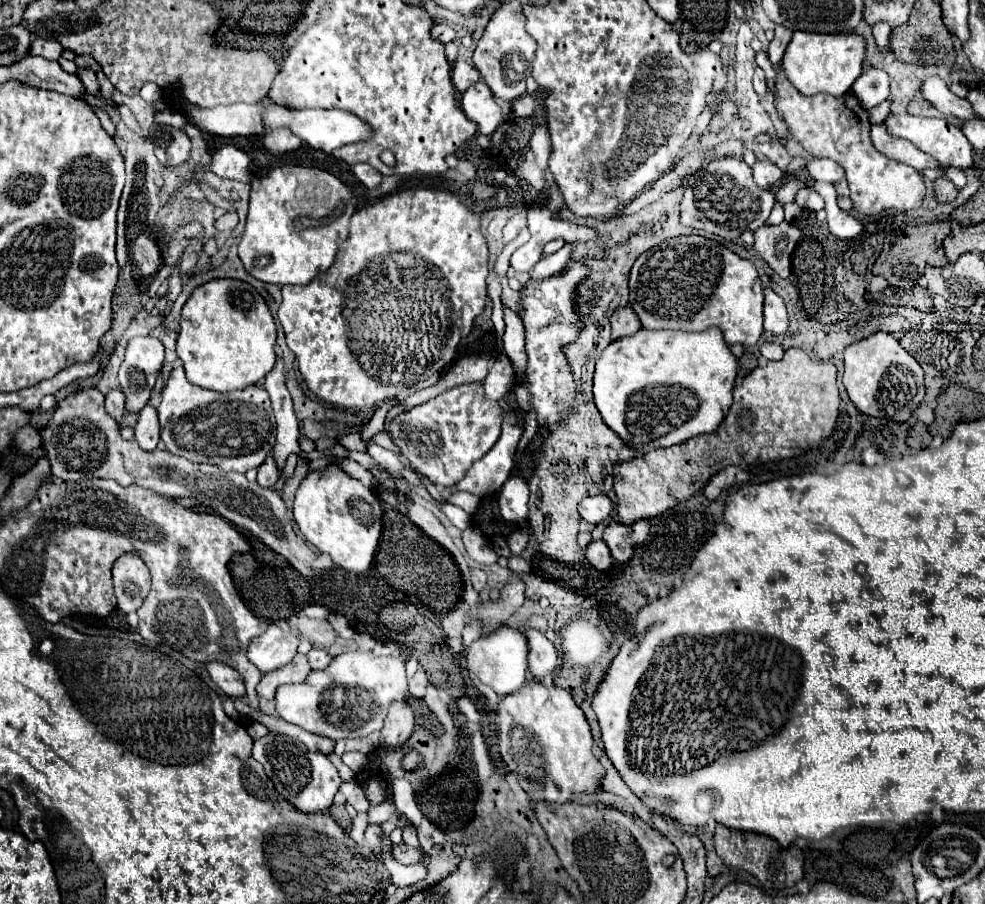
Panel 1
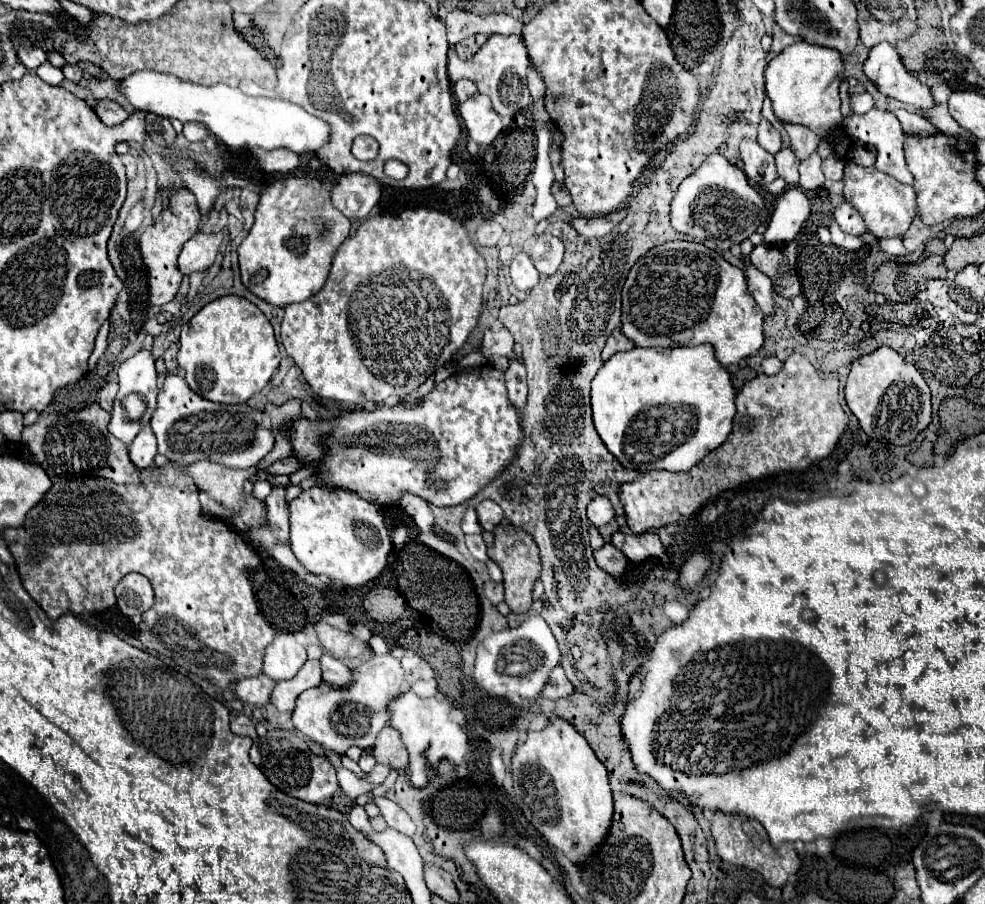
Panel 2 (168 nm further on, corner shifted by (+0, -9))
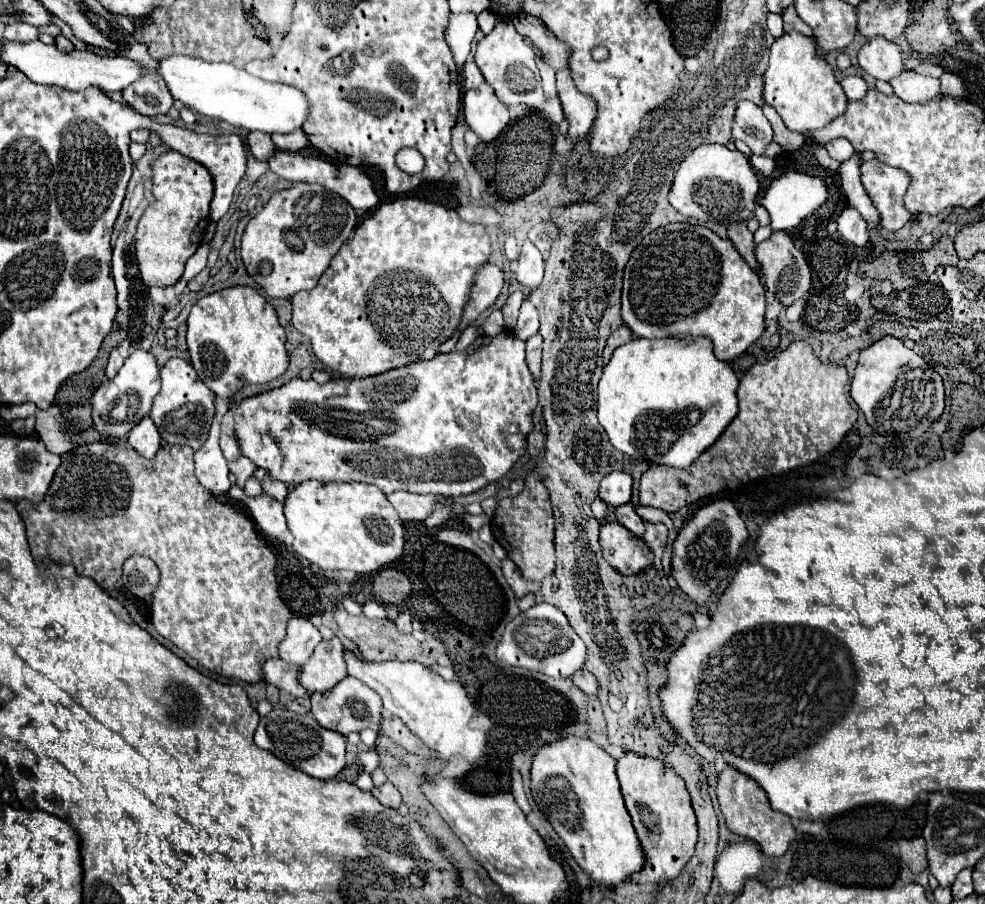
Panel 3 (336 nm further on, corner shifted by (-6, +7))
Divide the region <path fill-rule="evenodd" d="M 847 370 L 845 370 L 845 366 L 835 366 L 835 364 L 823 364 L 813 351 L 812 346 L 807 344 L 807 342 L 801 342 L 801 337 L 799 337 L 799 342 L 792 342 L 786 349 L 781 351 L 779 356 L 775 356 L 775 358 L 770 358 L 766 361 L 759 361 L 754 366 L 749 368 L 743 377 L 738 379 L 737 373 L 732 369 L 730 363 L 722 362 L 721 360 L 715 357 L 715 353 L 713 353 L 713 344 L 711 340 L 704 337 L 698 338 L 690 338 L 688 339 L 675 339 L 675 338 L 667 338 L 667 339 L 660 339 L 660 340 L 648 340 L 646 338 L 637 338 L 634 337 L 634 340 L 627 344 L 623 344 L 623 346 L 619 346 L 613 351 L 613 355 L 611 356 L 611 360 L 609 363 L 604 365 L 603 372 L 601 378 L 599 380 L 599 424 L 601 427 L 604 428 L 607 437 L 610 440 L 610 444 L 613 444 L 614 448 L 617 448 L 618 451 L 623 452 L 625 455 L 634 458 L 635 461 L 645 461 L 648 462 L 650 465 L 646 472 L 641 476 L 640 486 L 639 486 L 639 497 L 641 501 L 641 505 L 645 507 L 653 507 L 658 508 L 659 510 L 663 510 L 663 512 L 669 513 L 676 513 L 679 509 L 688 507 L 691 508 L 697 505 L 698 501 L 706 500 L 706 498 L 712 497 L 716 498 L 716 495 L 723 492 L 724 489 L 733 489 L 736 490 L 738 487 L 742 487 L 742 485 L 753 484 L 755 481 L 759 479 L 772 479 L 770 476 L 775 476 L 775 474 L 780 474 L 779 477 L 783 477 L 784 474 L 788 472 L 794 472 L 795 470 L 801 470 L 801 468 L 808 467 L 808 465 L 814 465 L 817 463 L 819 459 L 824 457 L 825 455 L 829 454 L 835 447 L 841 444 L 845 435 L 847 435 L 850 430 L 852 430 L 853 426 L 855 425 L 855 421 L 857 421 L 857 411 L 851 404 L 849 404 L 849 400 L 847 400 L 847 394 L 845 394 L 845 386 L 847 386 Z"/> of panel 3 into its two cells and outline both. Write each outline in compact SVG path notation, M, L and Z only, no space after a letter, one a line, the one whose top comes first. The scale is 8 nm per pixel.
M634 337L631 342L616 348L609 363L604 365L598 382L599 424L610 444L635 461L685 469L719 439L737 416L739 381L730 363L715 357L713 344L708 338L648 340Z
M799 337L799 342L792 342L786 349L781 351L779 356L775 356L775 358L770 358L766 361L759 361L754 366L749 368L743 377L740 378L738 385L738 399L739 399L739 412L737 416L735 416L734 420L732 420L725 428L725 431L721 433L719 439L713 443L710 448L705 450L695 463L691 464L691 466L685 469L672 468L670 466L665 465L654 465L649 466L646 472L641 476L640 486L639 486L639 497L641 501L641 505L645 507L653 507L658 508L659 510L663 510L663 512L676 513L679 509L688 507L691 508L697 505L698 501L706 500L706 498L712 497L716 498L716 495L723 492L724 489L733 489L736 490L738 487L742 487L742 485L753 484L755 481L759 479L772 479L770 476L775 476L775 474L780 474L779 477L783 477L784 474L788 472L794 472L795 470L801 470L801 468L808 467L808 465L814 465L817 463L819 459L829 454L835 447L841 444L845 435L847 435L850 430L852 430L855 425L855 421L857 421L857 411L851 404L849 404L849 400L847 400L847 394L845 394L845 386L847 386L847 370L845 370L845 366L835 366L835 364L823 364L813 351L812 346L807 344L807 342L801 342L801 337Z

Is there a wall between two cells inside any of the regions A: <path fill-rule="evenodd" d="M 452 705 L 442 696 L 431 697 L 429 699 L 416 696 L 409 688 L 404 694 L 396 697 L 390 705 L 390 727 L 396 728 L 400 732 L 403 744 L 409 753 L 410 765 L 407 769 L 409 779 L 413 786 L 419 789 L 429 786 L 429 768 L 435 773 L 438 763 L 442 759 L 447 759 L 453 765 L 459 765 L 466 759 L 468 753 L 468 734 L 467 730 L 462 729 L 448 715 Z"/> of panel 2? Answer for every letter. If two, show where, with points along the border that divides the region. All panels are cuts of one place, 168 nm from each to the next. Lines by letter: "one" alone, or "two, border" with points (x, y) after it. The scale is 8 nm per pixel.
A: one

